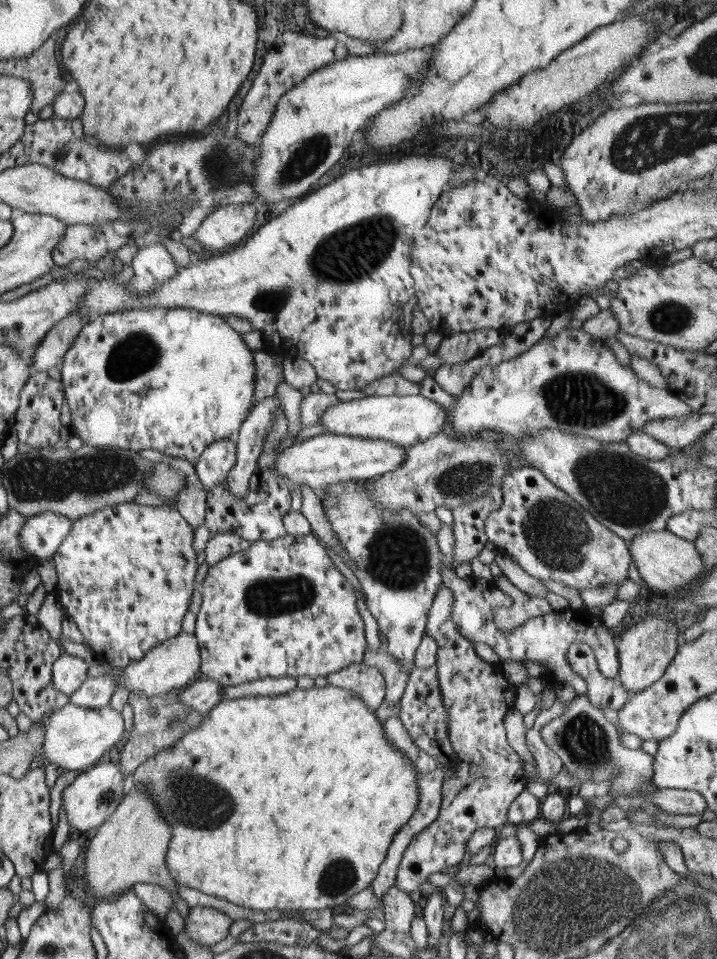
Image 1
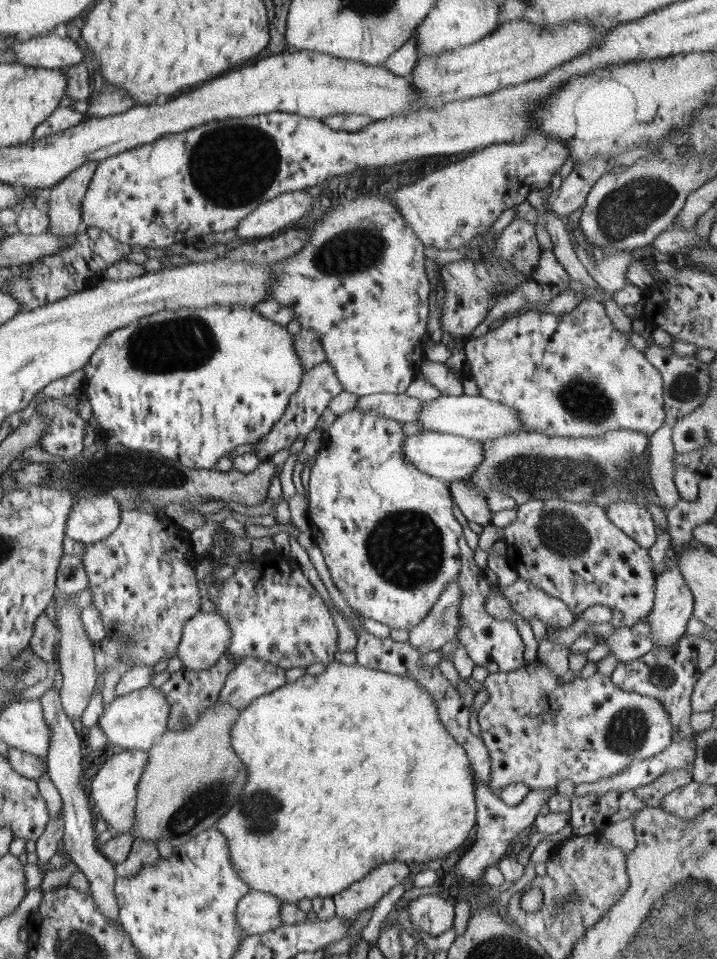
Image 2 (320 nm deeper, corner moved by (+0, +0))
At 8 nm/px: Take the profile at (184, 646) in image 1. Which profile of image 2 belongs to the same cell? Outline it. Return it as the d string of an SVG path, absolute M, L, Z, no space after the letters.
M202 610L190 618L182 630L177 647L177 656L184 668L201 671L214 666L217 660L227 654L232 630L228 620L218 612Z

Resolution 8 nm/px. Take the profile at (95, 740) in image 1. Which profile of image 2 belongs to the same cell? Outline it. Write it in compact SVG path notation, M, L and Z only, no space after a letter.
M148 685L116 697L107 708L104 708L102 716L98 719L98 726L102 727L106 734L111 751L118 749L148 751L167 731L168 717L170 717L170 706L165 694L161 689Z

